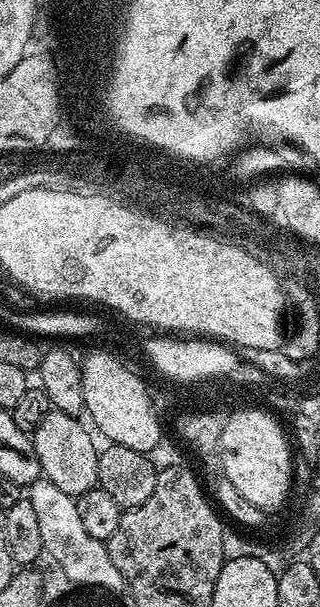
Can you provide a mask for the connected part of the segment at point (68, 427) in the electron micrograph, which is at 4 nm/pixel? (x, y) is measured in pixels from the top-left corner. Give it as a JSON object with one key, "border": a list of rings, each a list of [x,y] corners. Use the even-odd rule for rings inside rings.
{"border":[[[50,409],[41,417],[40,423],[30,435],[32,448],[40,463],[43,478],[57,486],[58,489],[62,489],[63,493],[73,497],[86,493],[92,487],[97,486],[98,446],[96,447],[95,441],[92,440],[93,432],[87,426],[84,428],[79,423],[80,421],[75,415],[67,415],[61,411]]]}

